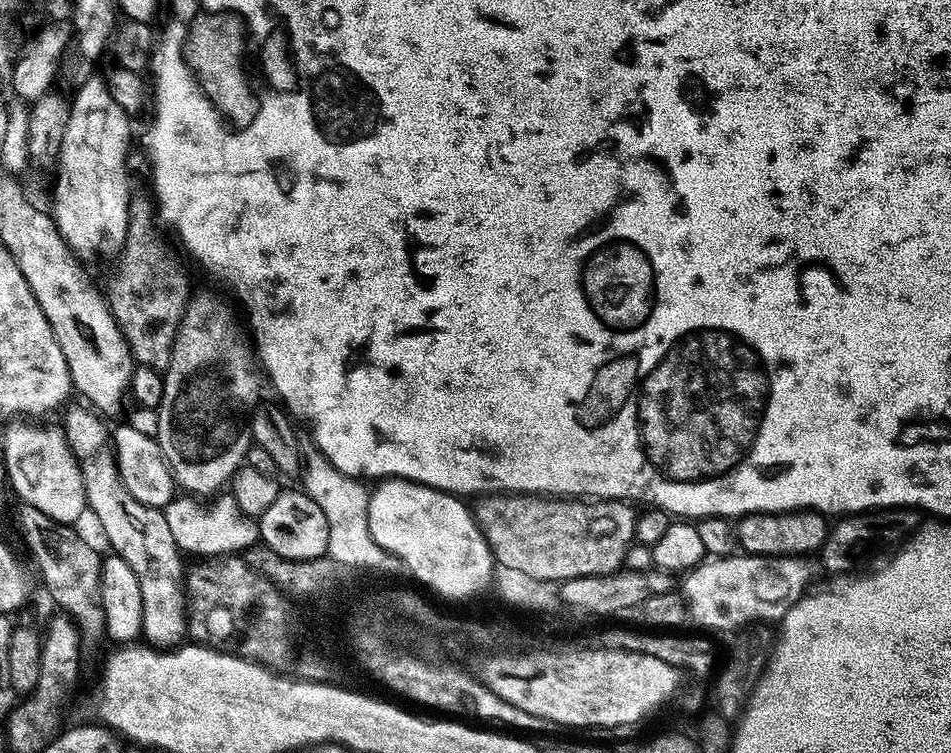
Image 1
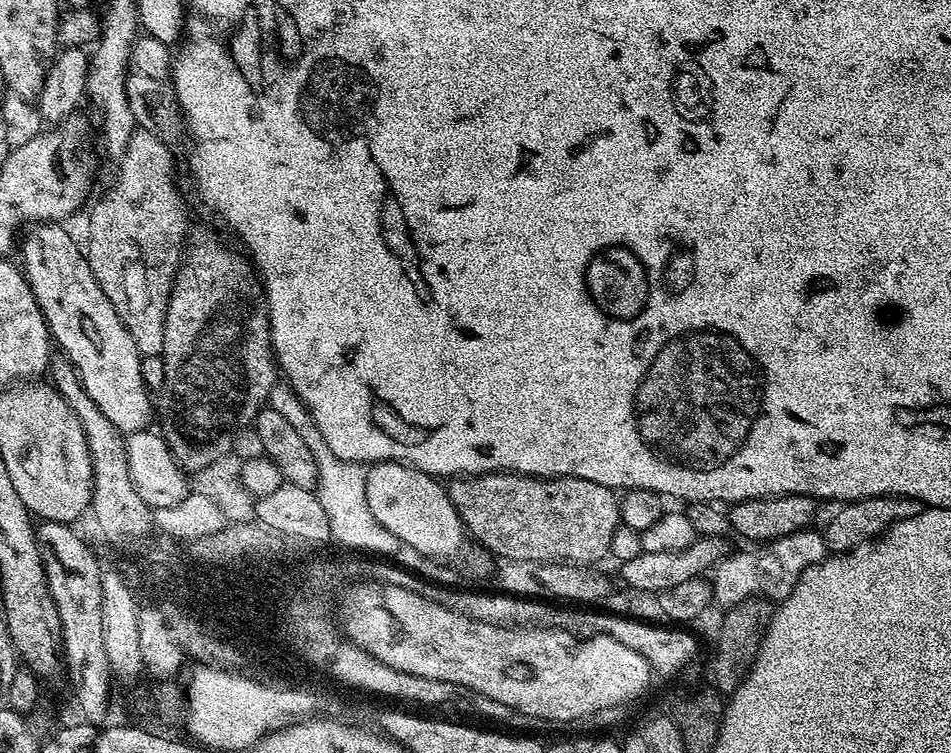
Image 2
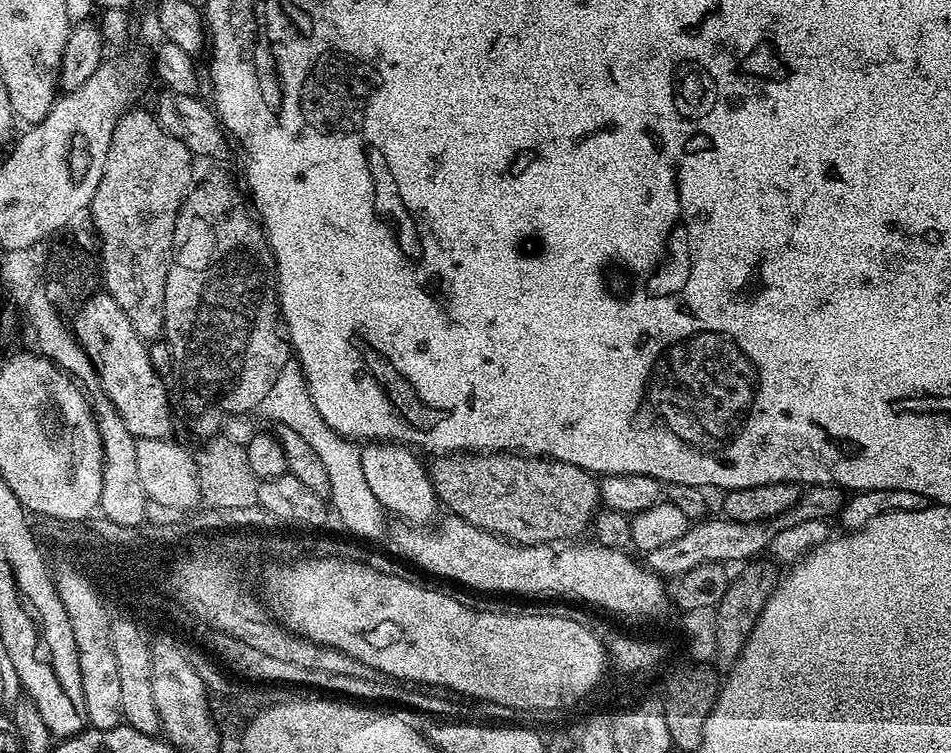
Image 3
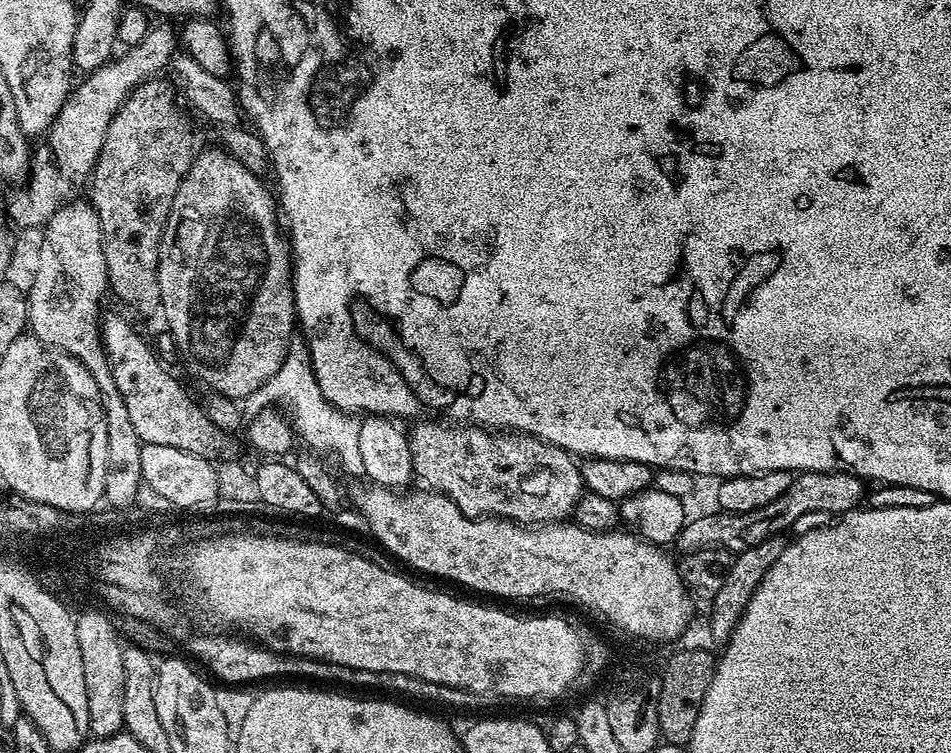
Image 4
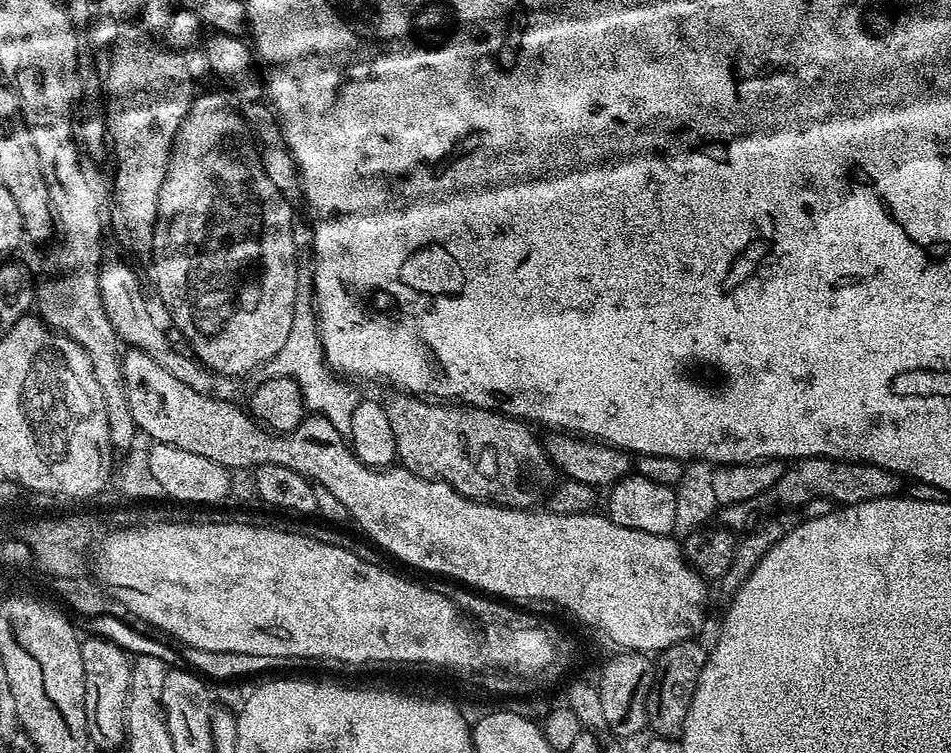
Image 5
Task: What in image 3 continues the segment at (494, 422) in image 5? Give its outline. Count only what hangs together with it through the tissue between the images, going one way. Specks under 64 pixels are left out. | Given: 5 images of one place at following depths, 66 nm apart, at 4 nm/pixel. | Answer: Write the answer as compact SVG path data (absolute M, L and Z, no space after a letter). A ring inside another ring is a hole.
M510 452L487 454L440 454L431 465L427 465L428 477L441 505L448 507L451 515L462 518L470 526L478 526L493 532L503 540L514 544L551 544L568 542L580 538L584 531L591 529L594 517L601 507L600 486L593 473L566 462L547 458L529 458Z

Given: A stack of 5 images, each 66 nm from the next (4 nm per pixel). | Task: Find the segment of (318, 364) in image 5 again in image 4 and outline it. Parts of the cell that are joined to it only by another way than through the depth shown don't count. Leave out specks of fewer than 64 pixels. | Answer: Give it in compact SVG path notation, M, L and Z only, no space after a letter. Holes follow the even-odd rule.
M296 342L289 347L280 369L254 395L247 397L246 404L252 407L253 413L279 409L288 423L292 425L293 433L299 439L301 436L309 444L307 446L309 449L320 454L333 452L346 467L354 468L354 470L360 468L360 455L358 454L360 420L326 402L326 398L318 390L312 363L308 357L308 349L303 343Z

